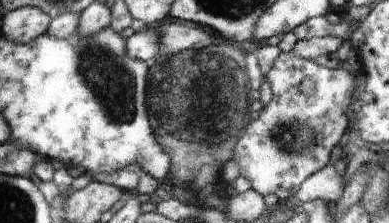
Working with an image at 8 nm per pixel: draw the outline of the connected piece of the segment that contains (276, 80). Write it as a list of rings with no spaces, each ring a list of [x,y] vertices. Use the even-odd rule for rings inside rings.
[[[293,51],[290,52],[279,52],[277,54],[276,61],[274,61],[273,66],[270,68],[270,71],[265,75],[265,79],[270,83],[272,89],[273,97],[268,105],[265,105],[265,108],[262,110],[260,119],[258,121],[252,121],[248,127],[246,127],[246,133],[242,135],[242,139],[238,141],[238,145],[234,147],[234,155],[232,155],[232,160],[234,160],[238,167],[240,168],[240,175],[250,179],[252,188],[254,188],[260,196],[268,195],[273,193],[280,199],[280,201],[286,201],[290,196],[292,196],[295,191],[302,185],[302,182],[305,179],[308,179],[310,176],[313,176],[316,172],[319,172],[321,169],[324,169],[325,166],[330,163],[330,153],[332,149],[338,145],[338,141],[342,139],[342,135],[346,133],[348,129],[348,118],[346,116],[346,109],[352,103],[352,99],[356,96],[353,94],[358,91],[358,78],[354,77],[351,74],[351,70],[340,64],[336,69],[325,68],[324,66],[317,65],[314,60],[304,59],[299,55],[296,55]],[[306,80],[314,80],[316,84],[316,93],[309,96],[306,94],[302,87],[303,83]]]

